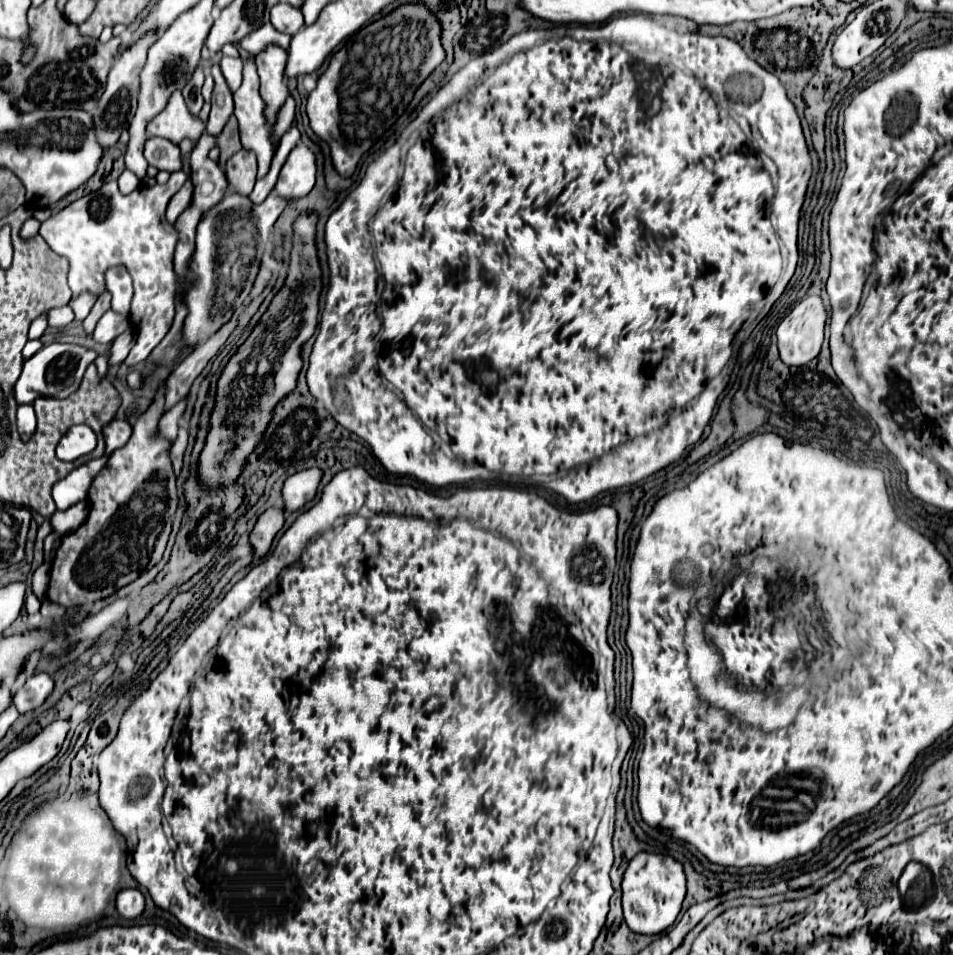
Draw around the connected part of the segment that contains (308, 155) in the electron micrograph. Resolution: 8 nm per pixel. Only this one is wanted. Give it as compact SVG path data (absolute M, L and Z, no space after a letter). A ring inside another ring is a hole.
M297 145L287 157L281 175L275 183L275 193L287 201L305 197L315 185L315 155L305 147Z

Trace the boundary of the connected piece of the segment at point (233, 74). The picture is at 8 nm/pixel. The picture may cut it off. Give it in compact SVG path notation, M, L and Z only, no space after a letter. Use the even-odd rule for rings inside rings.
M235 57L221 59L221 71L223 71L223 77L227 79L227 85L231 91L237 91L237 87L241 85L241 79L243 79L241 67L243 67L241 59L235 59Z

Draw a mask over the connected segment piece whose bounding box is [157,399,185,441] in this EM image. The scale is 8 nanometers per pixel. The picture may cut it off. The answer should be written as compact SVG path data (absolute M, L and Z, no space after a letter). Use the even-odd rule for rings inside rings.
M183 399L181 403L177 403L171 411L167 411L167 413L161 417L161 421L159 421L159 425L157 425L157 435L159 435L159 437L169 439L169 441L173 441L173 439L177 437L177 421L179 421L179 417L183 415L183 409L185 409L185 399Z

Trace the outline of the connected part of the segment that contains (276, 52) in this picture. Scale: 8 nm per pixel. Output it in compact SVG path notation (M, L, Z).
M271 43L263 51L259 51L259 55L255 55L255 63L261 77L261 97L267 103L267 117L269 121L273 121L277 109L285 103L289 95L285 81L287 51Z

